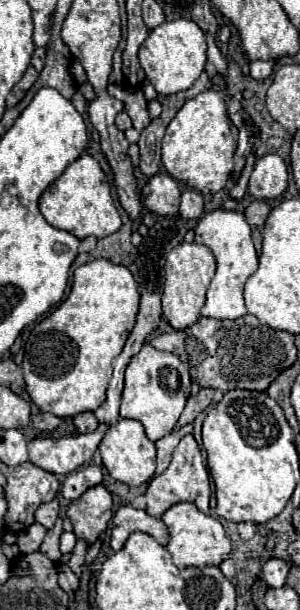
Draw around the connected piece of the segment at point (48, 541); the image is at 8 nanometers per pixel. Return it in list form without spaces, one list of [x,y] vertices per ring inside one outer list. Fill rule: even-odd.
[[[57,518],[55,526],[47,532],[47,536],[45,536],[43,544],[41,544],[41,552],[43,552],[45,556],[49,556],[51,560],[55,560],[55,562],[61,558],[61,552],[59,552],[59,536],[61,536],[61,532],[63,532],[61,526],[63,526],[63,520]]]

